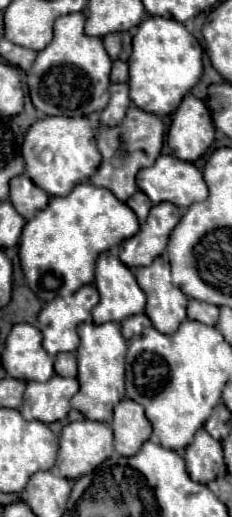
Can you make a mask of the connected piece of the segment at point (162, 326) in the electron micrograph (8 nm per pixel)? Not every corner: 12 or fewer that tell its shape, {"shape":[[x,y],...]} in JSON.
{"shape":[[169,260],[137,268],[145,314],[163,334],[187,320],[187,296],[171,282]]}

